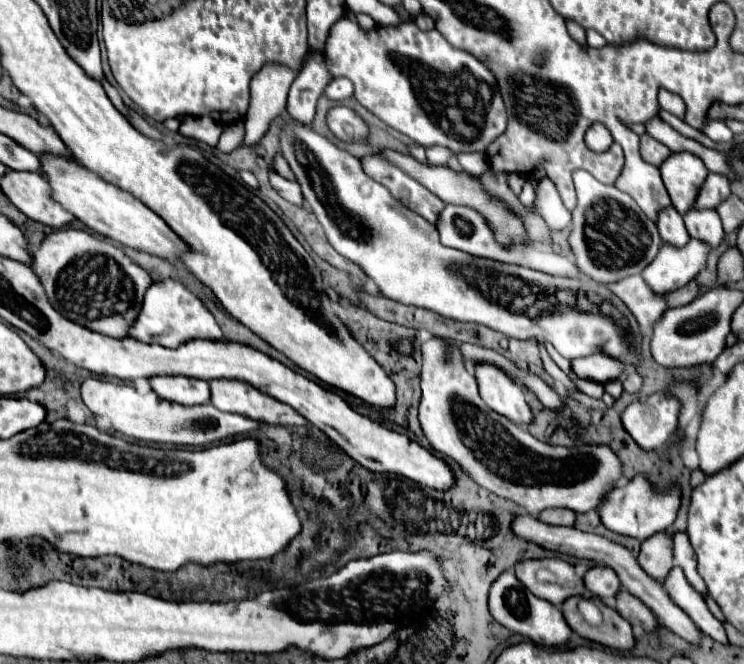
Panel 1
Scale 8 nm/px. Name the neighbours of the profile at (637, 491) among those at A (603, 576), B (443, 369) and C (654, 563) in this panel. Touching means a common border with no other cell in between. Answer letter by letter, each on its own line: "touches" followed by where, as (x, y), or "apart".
A: apart
B: touches (606, 493)
C: touches (652, 535)

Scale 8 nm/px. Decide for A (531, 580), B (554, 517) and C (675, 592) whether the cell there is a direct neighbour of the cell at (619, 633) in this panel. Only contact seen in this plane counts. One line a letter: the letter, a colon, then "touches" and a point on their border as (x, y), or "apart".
A: touches (570, 597)
B: apart
C: apart

